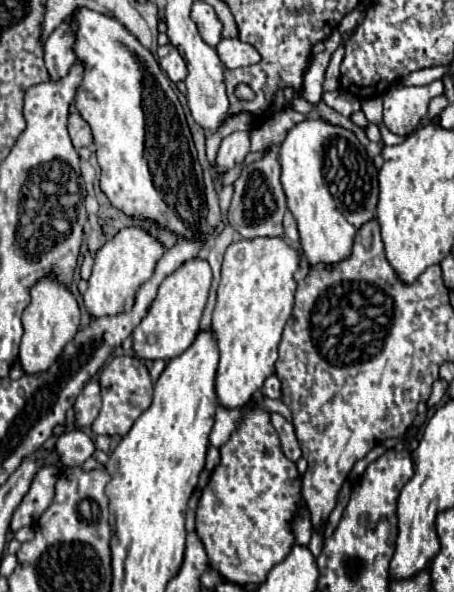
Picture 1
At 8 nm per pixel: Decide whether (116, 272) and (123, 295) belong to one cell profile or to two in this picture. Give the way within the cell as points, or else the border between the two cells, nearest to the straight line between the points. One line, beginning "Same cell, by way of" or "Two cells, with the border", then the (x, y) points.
Same cell, by way of (124, 284)

